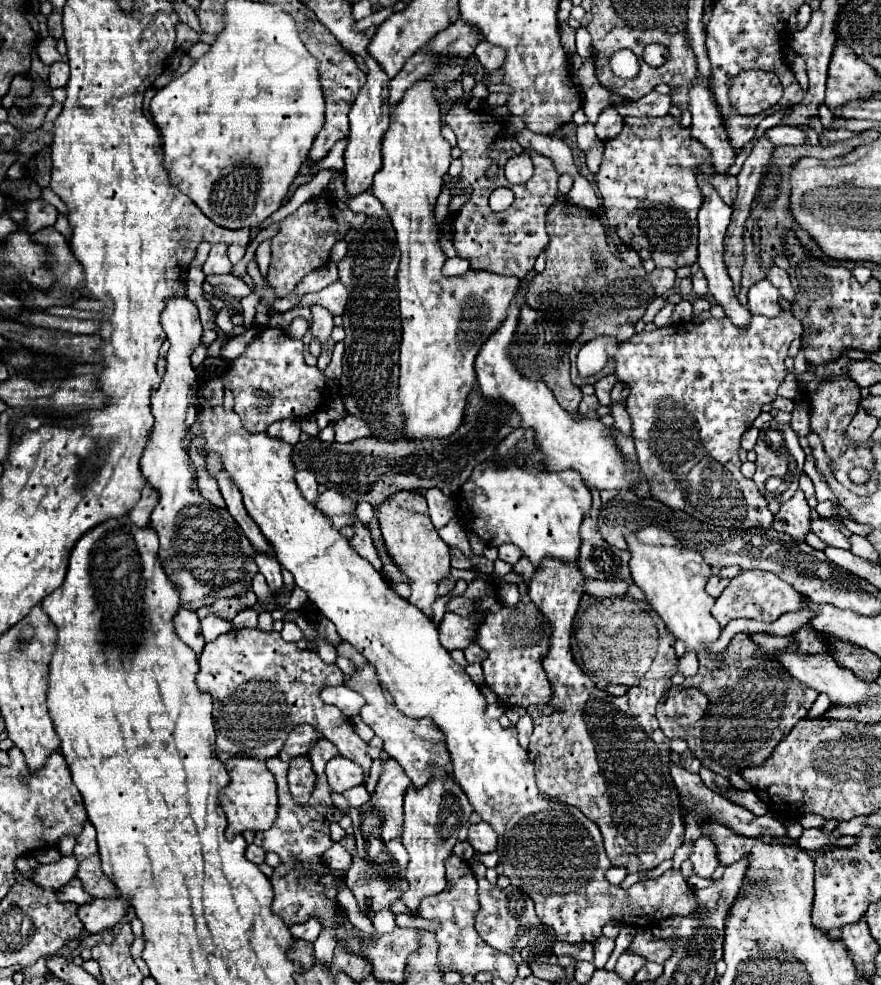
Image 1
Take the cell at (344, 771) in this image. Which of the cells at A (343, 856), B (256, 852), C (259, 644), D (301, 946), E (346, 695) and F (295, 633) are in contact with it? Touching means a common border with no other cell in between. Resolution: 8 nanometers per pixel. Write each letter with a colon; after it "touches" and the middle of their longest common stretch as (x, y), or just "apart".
A: apart
B: apart
C: touches (354, 762)
D: apart
E: apart
F: apart

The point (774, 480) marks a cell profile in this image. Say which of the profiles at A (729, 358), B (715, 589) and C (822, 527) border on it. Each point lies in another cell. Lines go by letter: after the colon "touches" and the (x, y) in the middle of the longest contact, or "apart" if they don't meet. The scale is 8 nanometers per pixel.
A: touches (758, 490)
B: apart
C: apart

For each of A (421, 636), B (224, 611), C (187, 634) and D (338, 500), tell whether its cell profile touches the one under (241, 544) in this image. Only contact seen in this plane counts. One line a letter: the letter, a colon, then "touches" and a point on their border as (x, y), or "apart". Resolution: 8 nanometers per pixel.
A: touches (192, 423)
B: touches (234, 596)
C: touches (188, 608)
D: apart

